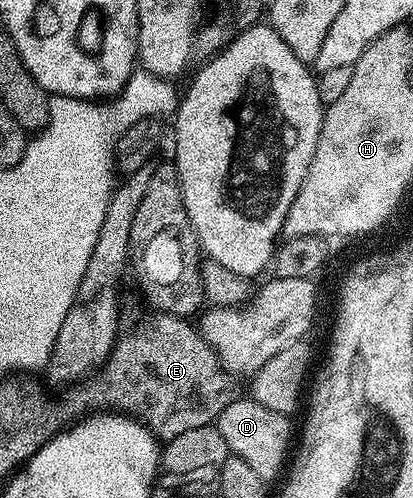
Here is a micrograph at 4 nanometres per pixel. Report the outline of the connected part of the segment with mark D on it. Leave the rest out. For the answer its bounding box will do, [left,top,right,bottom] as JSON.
[215,397,289,481]

